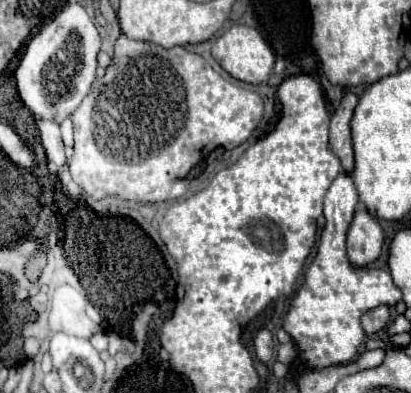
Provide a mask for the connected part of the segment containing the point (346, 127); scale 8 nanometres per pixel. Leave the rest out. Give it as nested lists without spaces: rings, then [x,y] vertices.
[[[346,91],[342,97],[340,107],[332,115],[330,121],[330,147],[340,157],[342,169],[348,169],[348,173],[354,167],[354,151],[352,151],[352,131],[350,131],[350,119],[354,115],[354,107],[358,103],[358,93]]]

